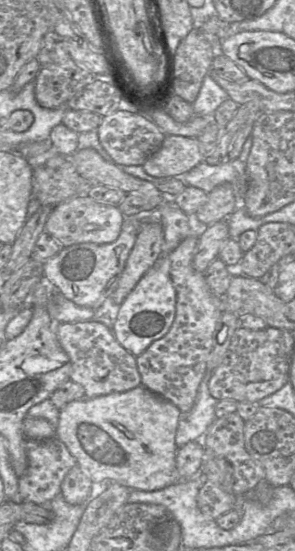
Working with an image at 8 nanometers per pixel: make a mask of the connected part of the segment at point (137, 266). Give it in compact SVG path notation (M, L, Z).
M159 221L141 225L124 271L111 295L115 304L121 305L144 274L157 262L162 255L163 245L163 230Z

